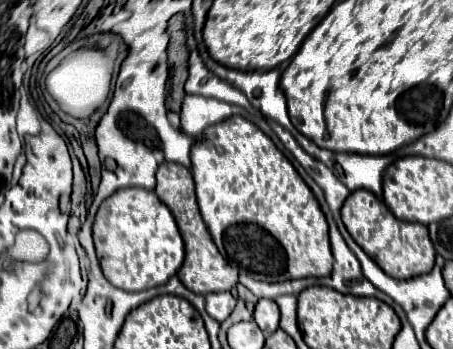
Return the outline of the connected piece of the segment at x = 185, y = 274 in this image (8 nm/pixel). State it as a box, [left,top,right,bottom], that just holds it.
[155,162,237,294]

